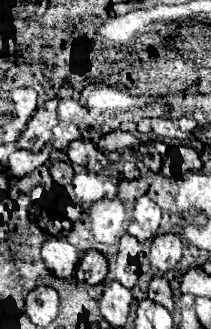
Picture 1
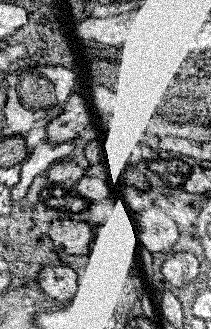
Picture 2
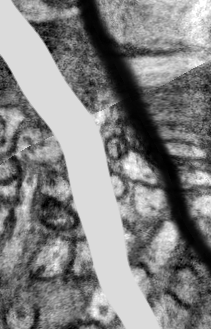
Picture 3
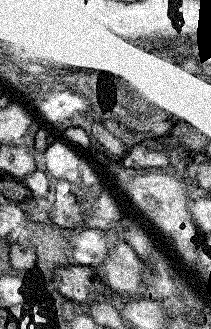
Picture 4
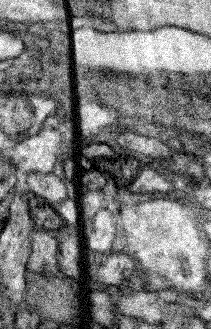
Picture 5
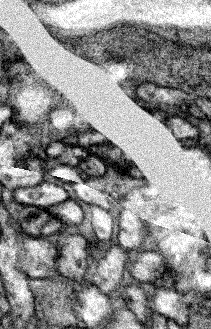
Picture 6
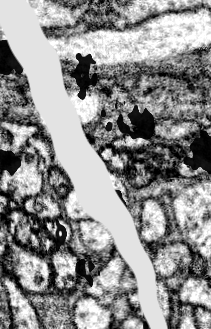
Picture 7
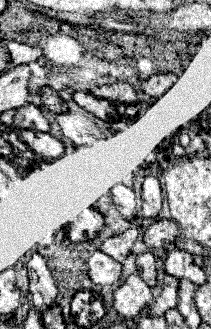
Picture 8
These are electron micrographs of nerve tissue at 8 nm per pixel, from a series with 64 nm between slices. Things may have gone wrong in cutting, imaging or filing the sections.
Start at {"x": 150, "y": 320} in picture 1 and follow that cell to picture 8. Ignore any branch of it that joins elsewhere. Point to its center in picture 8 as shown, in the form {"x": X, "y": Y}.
{"x": 130, "y": 299}

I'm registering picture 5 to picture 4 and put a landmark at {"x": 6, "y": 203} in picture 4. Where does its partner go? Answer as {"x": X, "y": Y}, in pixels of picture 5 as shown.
{"x": 44, "y": 232}

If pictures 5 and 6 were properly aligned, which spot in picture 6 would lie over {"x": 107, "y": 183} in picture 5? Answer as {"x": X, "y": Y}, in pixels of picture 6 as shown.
{"x": 108, "y": 169}

